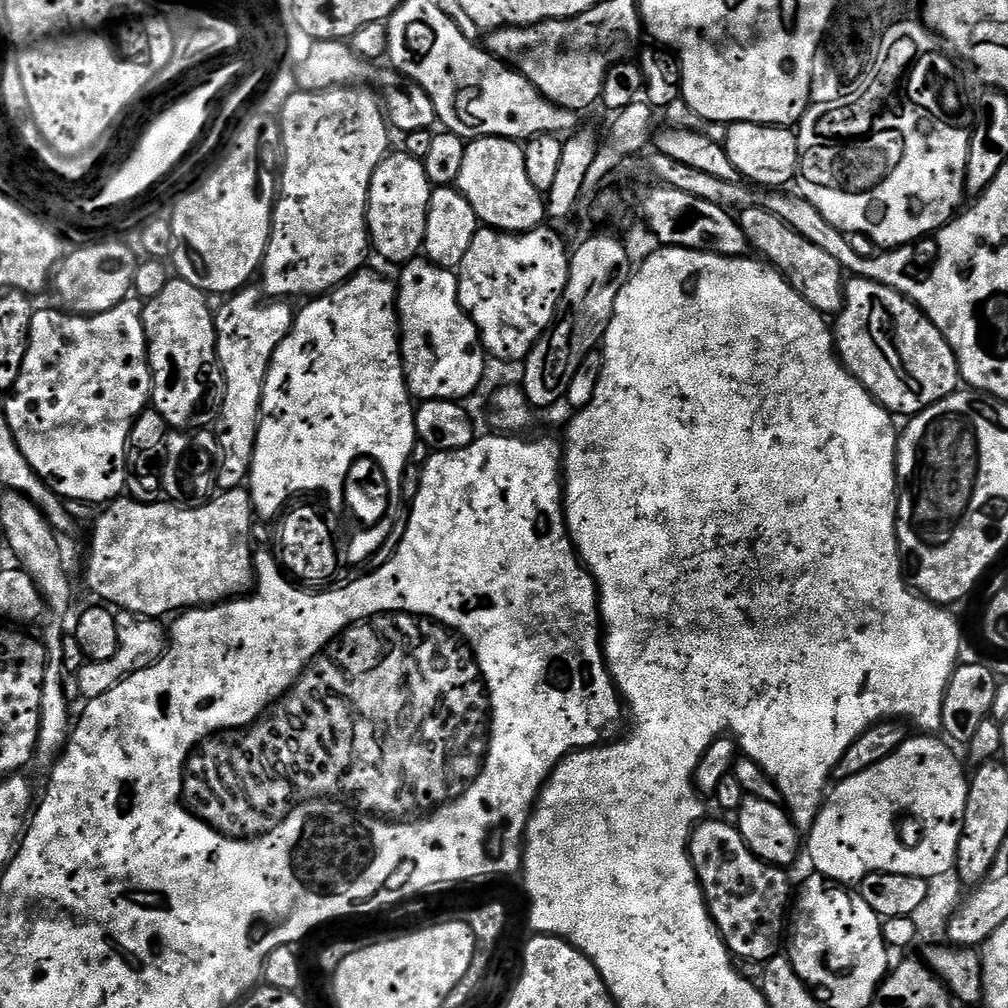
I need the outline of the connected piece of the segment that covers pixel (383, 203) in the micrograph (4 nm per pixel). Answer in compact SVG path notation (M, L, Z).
M403 150L393 151L384 157L384 161L374 170L370 190L368 191L368 234L371 247L384 260L389 260L395 266L403 266L409 260L415 260L421 255L426 234L426 214L430 206L433 185L428 180L424 169L424 161L411 156Z

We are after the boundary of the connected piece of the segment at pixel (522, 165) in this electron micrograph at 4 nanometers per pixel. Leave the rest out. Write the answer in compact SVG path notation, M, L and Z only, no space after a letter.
M487 136L477 140L469 140L465 143L466 158L462 158L462 170L458 173L455 187L474 206L474 214L477 221L483 227L494 228L498 232L529 232L541 227L546 220L546 200L526 175L526 158L524 157L524 144L515 140Z

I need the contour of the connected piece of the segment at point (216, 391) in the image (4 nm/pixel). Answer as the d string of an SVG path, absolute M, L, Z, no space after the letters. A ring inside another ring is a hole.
M179 278L169 279L168 285L158 294L158 298L147 301L144 304L144 333L148 339L148 365L152 371L152 395L150 397L151 407L162 414L162 418L167 422L172 430L204 430L215 425L216 418L220 414L220 407L224 401L224 373L220 370L220 364L216 361L216 321L213 309L208 309L209 297L202 290L190 286L190 282Z

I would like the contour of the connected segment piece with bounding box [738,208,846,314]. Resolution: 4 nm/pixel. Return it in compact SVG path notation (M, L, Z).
M745 208L738 216L742 226L742 234L746 234L749 245L756 248L765 261L771 262L777 272L783 272L784 277L802 294L810 306L814 306L825 314L839 313L844 306L844 285L846 283L845 269L826 250L814 246L814 242L806 242L802 234L798 234L782 218L770 214L761 208Z

